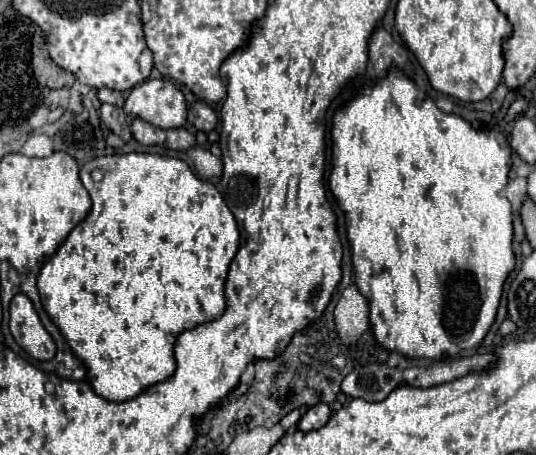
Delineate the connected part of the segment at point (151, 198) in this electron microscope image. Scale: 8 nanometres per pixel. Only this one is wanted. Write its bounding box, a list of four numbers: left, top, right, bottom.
[37,152,241,402]

